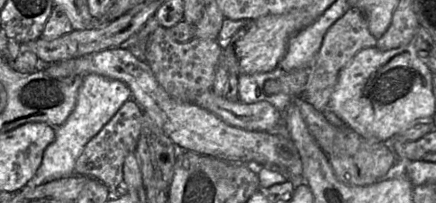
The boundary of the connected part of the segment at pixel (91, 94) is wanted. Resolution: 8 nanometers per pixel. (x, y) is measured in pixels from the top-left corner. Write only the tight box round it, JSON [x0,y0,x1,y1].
[27,73,132,185]

